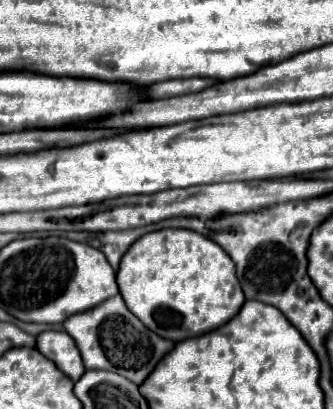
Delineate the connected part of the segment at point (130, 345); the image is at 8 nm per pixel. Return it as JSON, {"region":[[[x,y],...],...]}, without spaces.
{"region":[[[122,295],[102,301],[100,305],[84,313],[76,313],[68,317],[68,321],[62,323],[62,327],[76,341],[86,369],[114,371],[120,373],[122,377],[128,377],[136,385],[140,385],[152,373],[158,361],[174,347],[172,341],[152,333],[142,325],[140,319],[128,311]]]}

